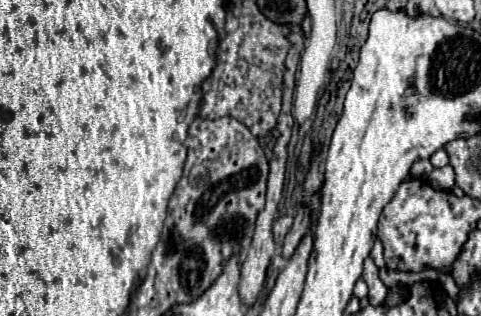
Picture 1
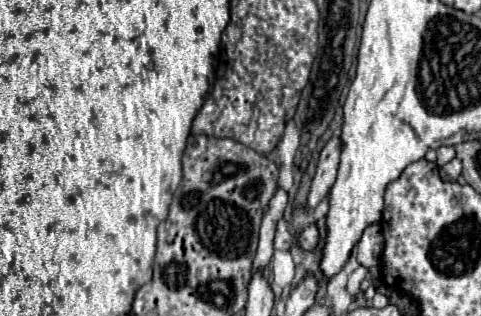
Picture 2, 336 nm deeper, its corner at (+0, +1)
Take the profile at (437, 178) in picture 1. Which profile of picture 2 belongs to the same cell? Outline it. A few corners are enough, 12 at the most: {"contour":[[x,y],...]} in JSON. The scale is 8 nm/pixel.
{"contour":[[450,160],[440,168],[442,180],[456,180],[462,172],[462,162]]}

